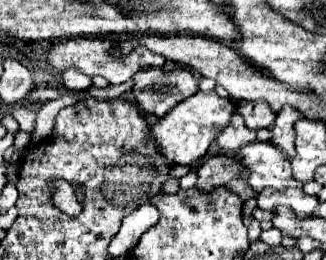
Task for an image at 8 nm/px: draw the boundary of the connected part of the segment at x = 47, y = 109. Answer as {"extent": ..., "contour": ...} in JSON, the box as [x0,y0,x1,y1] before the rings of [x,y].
{"extent":[33,93,79,143],"contour":[[[65,93],[63,97],[41,105],[39,111],[37,111],[37,127],[35,127],[35,133],[33,133],[33,141],[39,143],[39,141],[45,141],[47,137],[51,137],[51,133],[55,129],[55,117],[57,117],[57,113],[63,107],[73,105],[77,101],[79,101],[79,93]]]}

